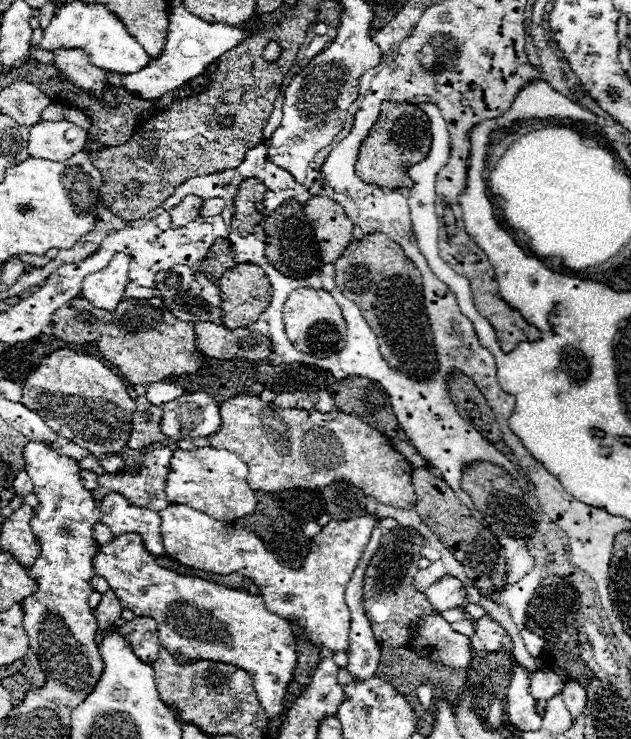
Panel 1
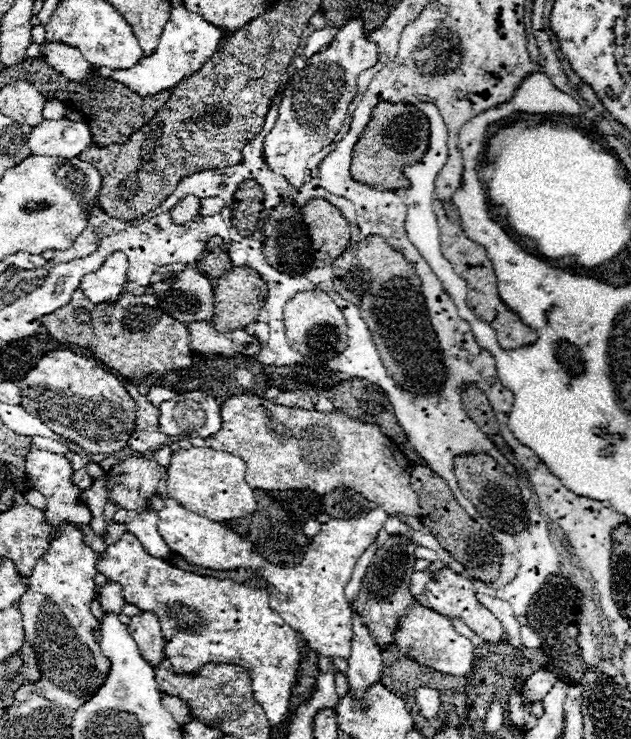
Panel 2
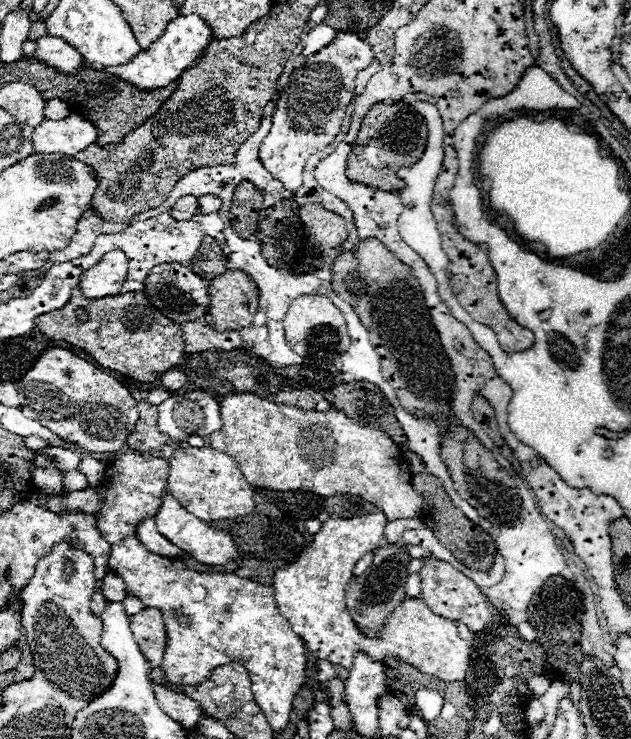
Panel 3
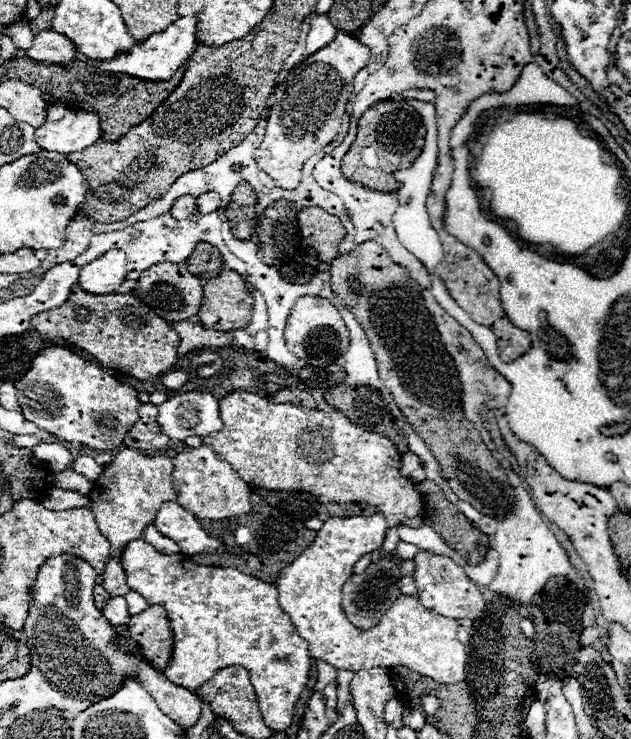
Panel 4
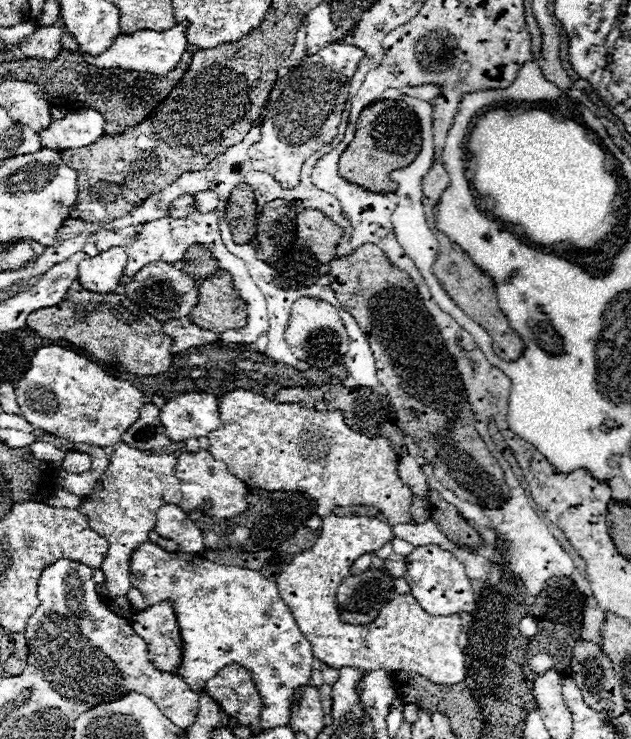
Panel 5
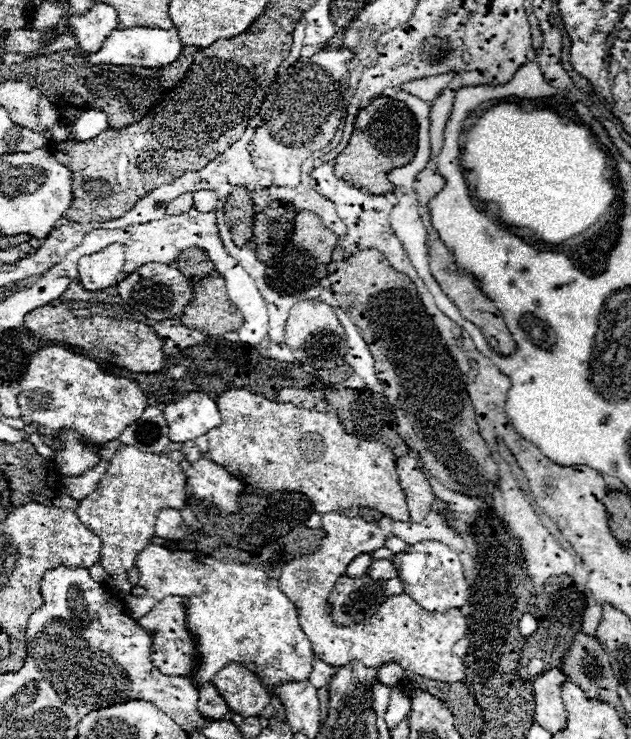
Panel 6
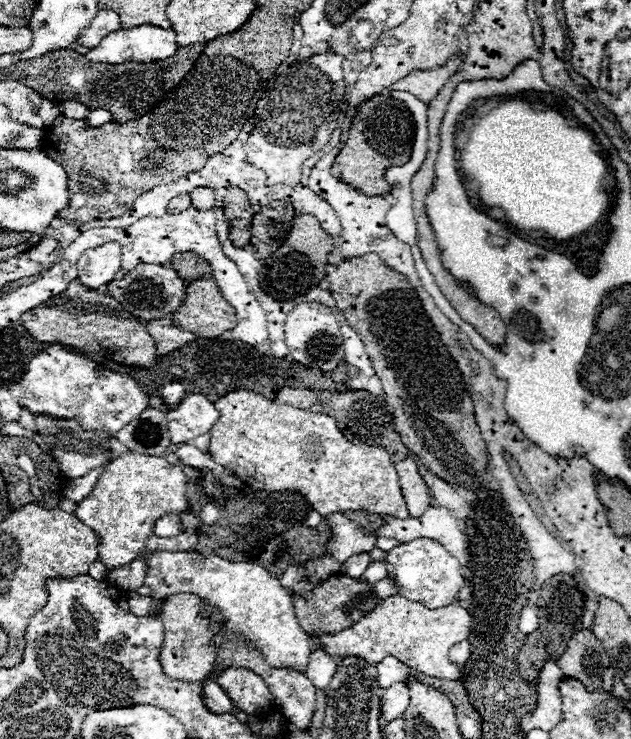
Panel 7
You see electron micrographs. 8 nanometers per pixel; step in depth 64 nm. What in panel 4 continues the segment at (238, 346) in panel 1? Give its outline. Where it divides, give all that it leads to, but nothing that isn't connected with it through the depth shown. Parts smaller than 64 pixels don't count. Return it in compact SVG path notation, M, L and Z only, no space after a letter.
M180 320L170 324L180 338L180 346L176 348L178 354L186 354L190 350L198 350L204 346L230 346L232 338L228 332L216 332L200 326L196 320Z

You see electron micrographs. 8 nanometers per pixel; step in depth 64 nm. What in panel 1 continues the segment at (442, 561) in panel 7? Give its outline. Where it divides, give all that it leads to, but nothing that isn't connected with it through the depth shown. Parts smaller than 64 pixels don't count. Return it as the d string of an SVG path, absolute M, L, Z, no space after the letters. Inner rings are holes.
M446 574L438 582L428 586L424 590L424 594L434 610L446 612L446 610L464 608L466 604L470 604L470 600L466 596L466 586L468 586L468 582L462 582L456 576ZM482 616L482 618L474 620L472 626L474 626L484 650L492 650L494 652L494 650L502 648L504 638L506 638L506 630L496 620L492 620L490 616Z

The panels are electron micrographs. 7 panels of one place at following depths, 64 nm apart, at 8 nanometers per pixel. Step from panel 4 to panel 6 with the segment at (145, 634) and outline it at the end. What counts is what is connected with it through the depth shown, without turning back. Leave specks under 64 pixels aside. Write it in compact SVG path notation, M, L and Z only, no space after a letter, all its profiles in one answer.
M168 596L160 600L146 616L142 616L138 622L148 628L156 630L156 642L152 648L152 660L156 666L160 666L162 674L168 676L190 676L192 672L198 670L198 654L196 654L196 638L190 634L188 624L186 624L186 608L184 608L184 598L182 596Z

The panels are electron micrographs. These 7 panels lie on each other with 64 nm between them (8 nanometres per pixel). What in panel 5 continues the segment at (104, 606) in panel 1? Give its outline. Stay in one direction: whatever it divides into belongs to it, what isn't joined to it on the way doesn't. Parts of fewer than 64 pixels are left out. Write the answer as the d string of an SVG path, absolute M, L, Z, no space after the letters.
M124 442L114 446L110 466L96 482L96 488L80 504L80 514L88 518L90 528L108 542L108 554L104 556L102 570L106 574L104 586L112 598L122 598L132 588L130 582L130 558L132 552L148 542L148 534L154 530L156 512L164 504L180 504L180 480L176 478L176 456L150 454L132 448Z

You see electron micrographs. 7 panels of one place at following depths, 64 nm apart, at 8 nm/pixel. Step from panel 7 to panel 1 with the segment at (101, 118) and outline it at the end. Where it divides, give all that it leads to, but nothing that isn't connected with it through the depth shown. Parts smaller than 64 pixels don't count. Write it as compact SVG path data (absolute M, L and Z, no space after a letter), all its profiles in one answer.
M60 120L60 122L38 122L30 128L28 150L32 158L66 160L82 152L90 142L88 132L80 126Z

